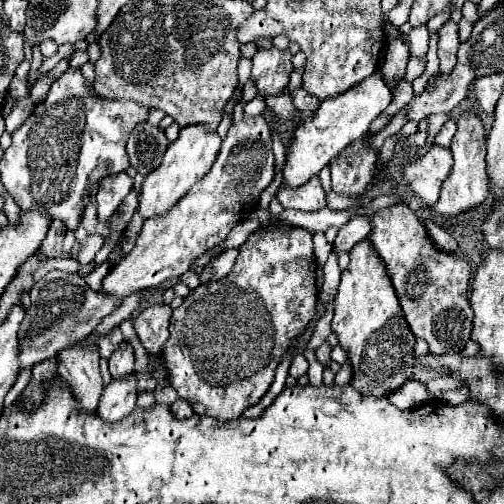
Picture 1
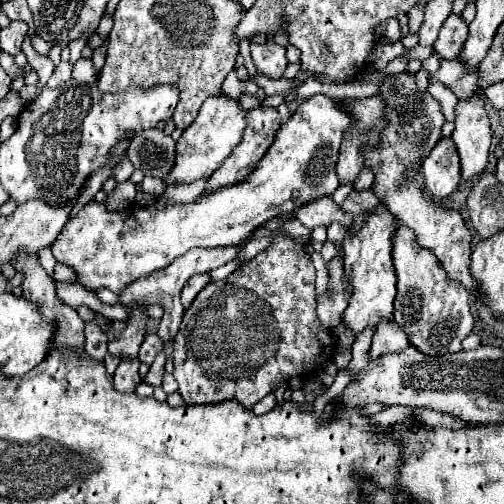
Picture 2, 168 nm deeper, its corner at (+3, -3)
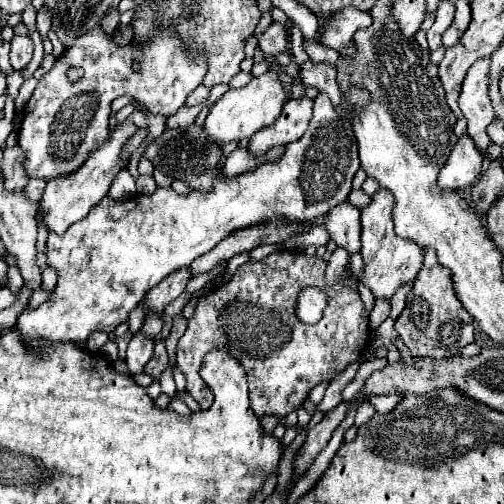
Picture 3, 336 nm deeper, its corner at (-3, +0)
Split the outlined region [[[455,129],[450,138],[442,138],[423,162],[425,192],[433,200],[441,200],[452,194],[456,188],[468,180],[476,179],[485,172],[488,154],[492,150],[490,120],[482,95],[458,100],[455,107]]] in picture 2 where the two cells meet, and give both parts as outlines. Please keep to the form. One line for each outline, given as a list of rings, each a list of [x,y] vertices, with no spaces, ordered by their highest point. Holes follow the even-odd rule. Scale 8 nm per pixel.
[[[474,94],[470,98],[457,101],[455,125],[456,127],[450,138],[456,144],[456,150],[460,157],[461,184],[464,184],[468,180],[478,178],[482,172],[485,172],[488,154],[492,150],[491,125],[482,95]]]
[[[442,138],[423,162],[425,192],[433,200],[441,200],[461,185],[461,163],[452,138]]]

